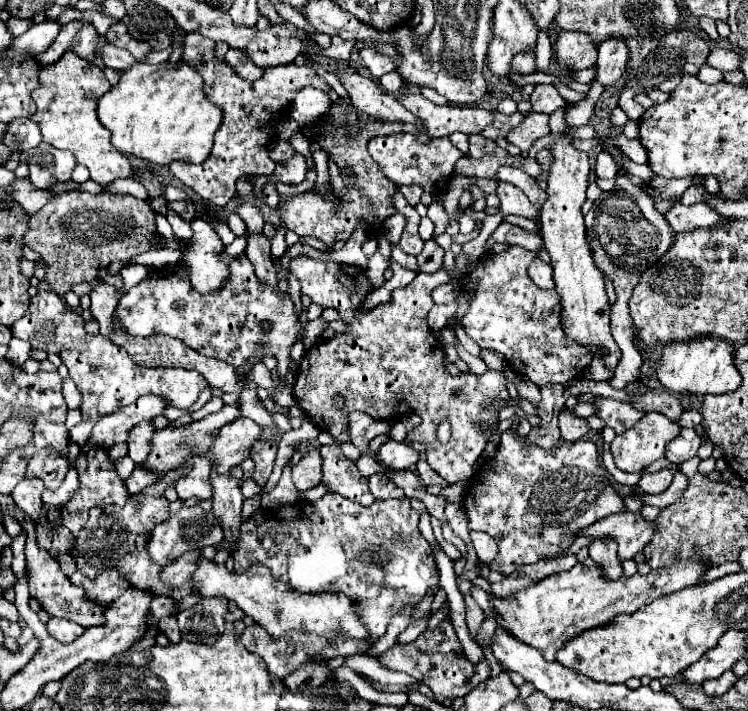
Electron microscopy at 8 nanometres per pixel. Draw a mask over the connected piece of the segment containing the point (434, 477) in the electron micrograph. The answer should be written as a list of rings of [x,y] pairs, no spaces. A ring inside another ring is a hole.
[[[420,460],[420,462],[416,464],[416,470],[418,470],[418,476],[422,478],[424,486],[428,486],[428,484],[438,484],[438,486],[444,486],[442,476],[438,476],[438,472],[434,472],[434,470],[428,466],[428,462]]]

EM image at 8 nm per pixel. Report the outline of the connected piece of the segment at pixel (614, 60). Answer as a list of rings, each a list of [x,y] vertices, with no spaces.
[[[606,40],[606,44],[600,44],[594,82],[600,82],[604,88],[612,86],[626,70],[626,60],[628,60],[626,42]]]

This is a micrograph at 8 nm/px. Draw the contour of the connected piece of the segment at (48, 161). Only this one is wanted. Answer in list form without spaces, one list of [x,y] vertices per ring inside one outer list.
[[[40,144],[34,152],[28,152],[28,168],[30,168],[30,182],[36,188],[48,188],[58,182],[66,182],[72,176],[76,160],[70,152],[58,150],[50,144]]]

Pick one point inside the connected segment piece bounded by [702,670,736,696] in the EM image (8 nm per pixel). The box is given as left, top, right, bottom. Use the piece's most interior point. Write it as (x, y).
(718, 686)

